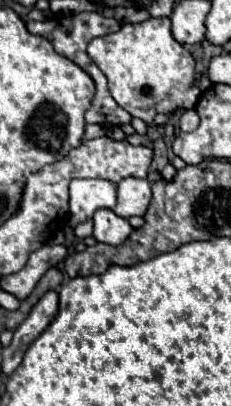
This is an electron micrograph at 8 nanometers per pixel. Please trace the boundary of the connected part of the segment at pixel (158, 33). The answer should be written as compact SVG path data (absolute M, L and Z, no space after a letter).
M151 17L143 23L125 23L117 33L97 37L87 47L93 63L105 73L113 99L133 117L151 125L159 113L173 115L181 109L195 109L201 97L195 79L195 59L173 35L169 35L167 17Z

